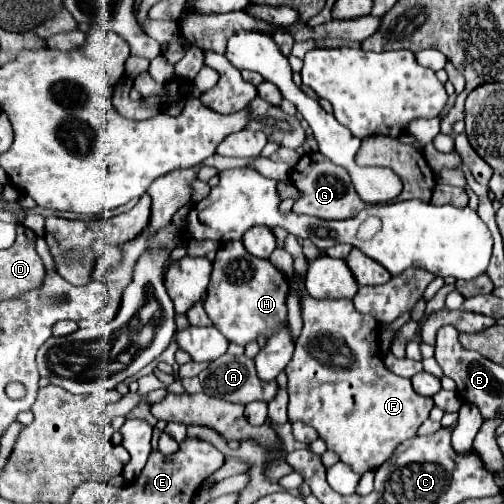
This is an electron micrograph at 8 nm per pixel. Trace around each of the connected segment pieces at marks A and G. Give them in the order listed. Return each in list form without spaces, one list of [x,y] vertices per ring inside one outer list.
[[[225,354],[213,360],[199,374],[203,392],[209,396],[221,396],[229,402],[247,404],[253,400],[273,400],[277,394],[277,380],[265,382],[257,376],[255,364],[247,356],[231,356]]]
[[[319,152],[305,154],[293,168],[291,180],[303,192],[303,196],[297,198],[293,206],[293,210],[299,214],[309,214],[325,220],[347,220],[365,208],[365,202],[361,202],[355,188],[351,186],[351,178],[347,170],[325,160]]]

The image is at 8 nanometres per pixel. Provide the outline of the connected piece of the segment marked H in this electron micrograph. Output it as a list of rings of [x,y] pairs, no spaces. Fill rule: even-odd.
[[[233,242],[217,250],[203,308],[229,342],[245,346],[259,334],[263,334],[265,338],[271,336],[273,330],[277,330],[285,322],[287,292],[287,278],[269,260],[249,254],[243,242]]]

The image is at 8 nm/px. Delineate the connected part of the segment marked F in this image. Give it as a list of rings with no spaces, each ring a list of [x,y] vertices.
[[[309,294],[301,300],[303,330],[295,344],[295,354],[285,368],[289,380],[289,420],[305,422],[319,432],[327,448],[337,452],[341,462],[347,462],[355,472],[377,470],[393,450],[407,438],[417,434],[417,428],[429,418],[433,398],[419,396],[409,378],[395,376],[383,364],[379,350],[379,324],[373,316],[355,310],[351,300],[317,300]]]

